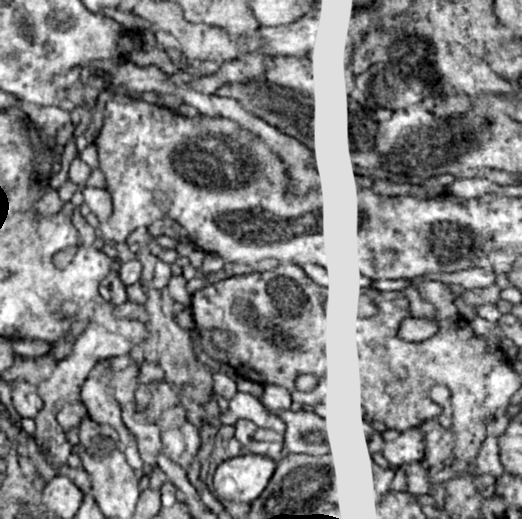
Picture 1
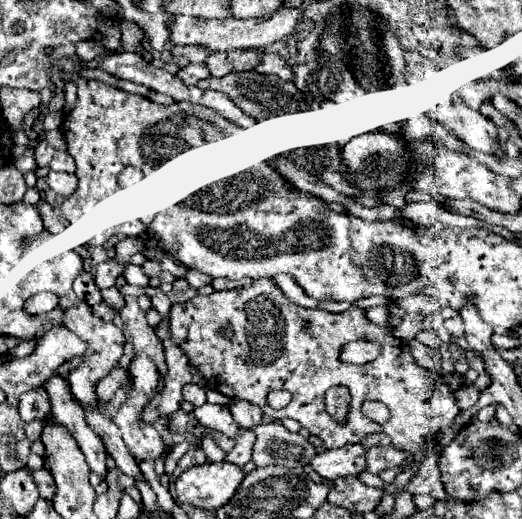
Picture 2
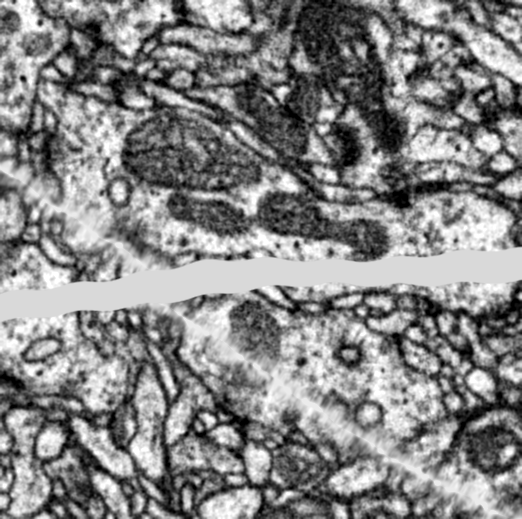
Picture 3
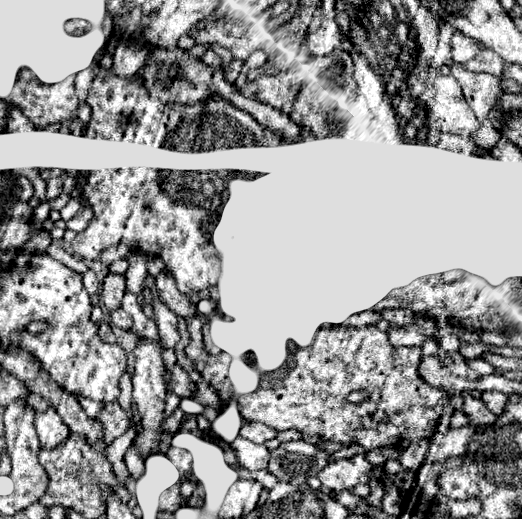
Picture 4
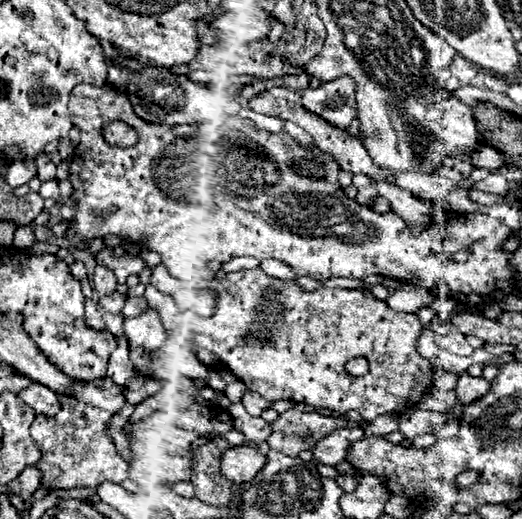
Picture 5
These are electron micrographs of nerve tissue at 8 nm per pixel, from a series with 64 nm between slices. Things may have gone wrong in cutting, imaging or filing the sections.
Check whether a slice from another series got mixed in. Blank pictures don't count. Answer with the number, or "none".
none

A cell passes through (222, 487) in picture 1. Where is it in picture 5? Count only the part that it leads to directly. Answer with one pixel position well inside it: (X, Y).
(239, 465)

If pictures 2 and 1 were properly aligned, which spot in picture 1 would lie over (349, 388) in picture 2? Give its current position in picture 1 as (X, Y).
(408, 368)

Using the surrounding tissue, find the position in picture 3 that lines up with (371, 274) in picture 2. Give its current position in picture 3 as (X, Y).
(353, 251)

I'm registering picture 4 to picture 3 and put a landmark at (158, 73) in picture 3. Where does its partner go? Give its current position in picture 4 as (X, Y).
(199, 62)

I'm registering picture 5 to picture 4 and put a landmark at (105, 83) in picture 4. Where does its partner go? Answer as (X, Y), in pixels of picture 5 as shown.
(97, 103)

